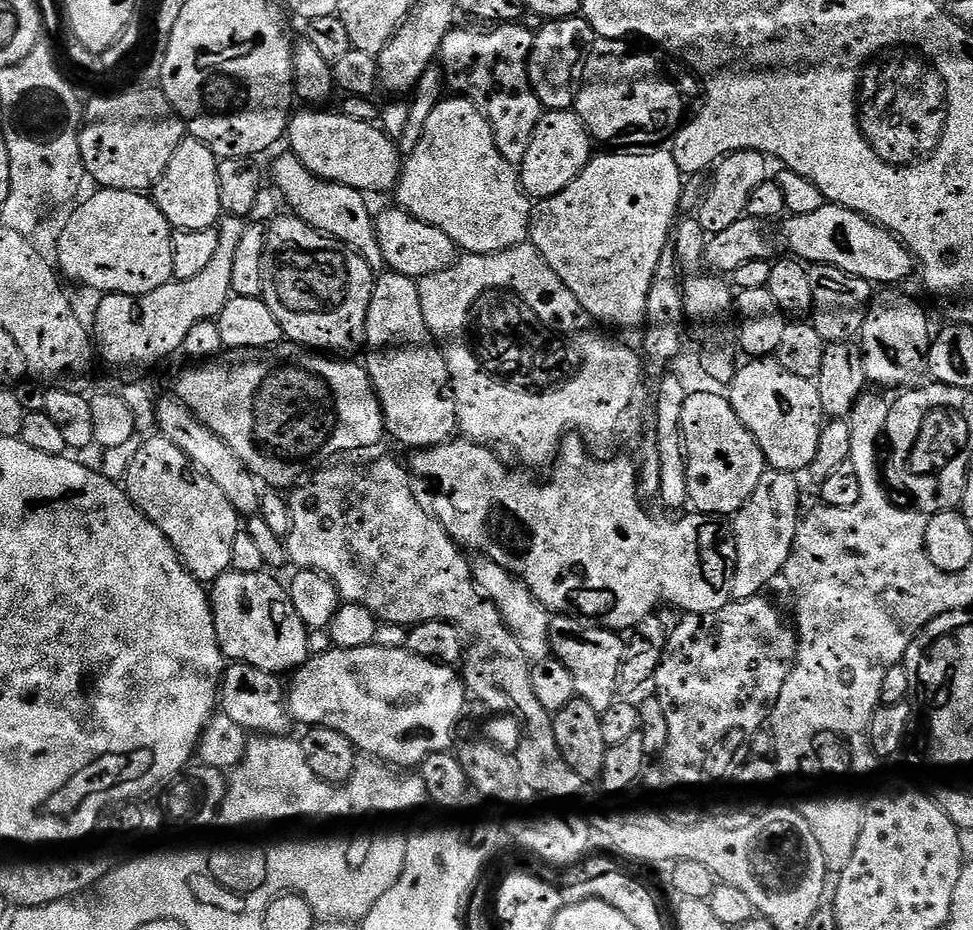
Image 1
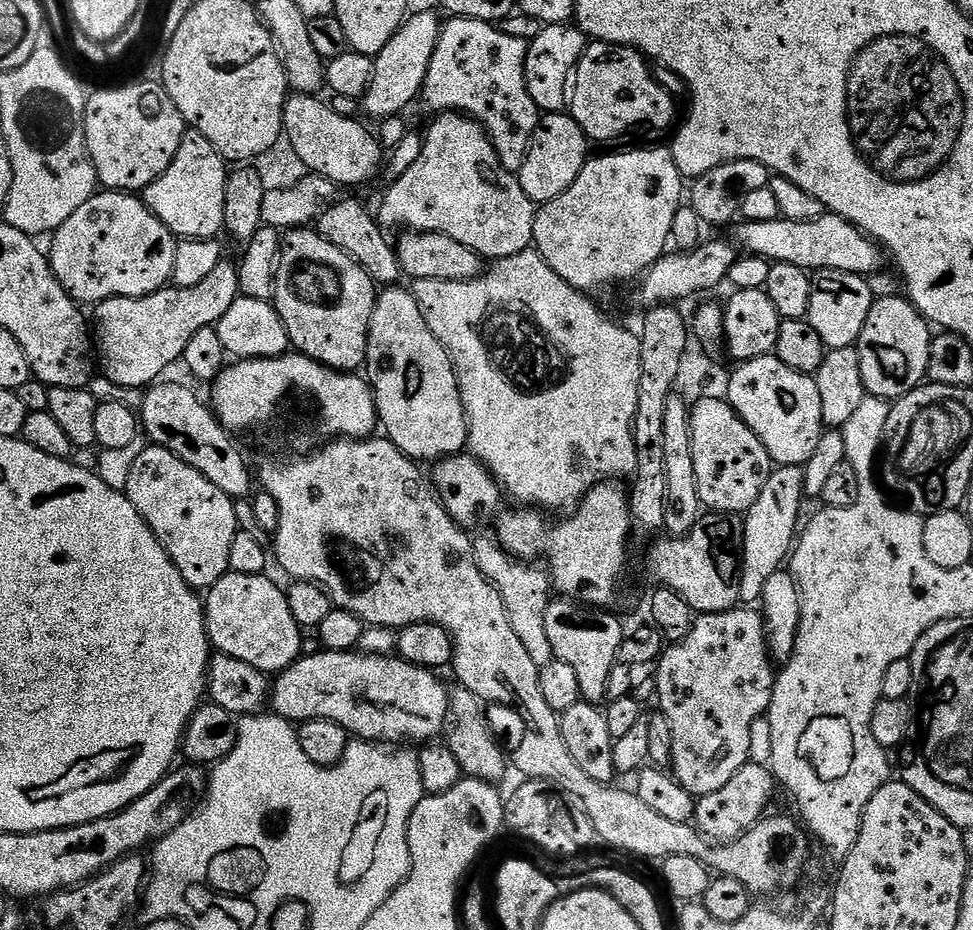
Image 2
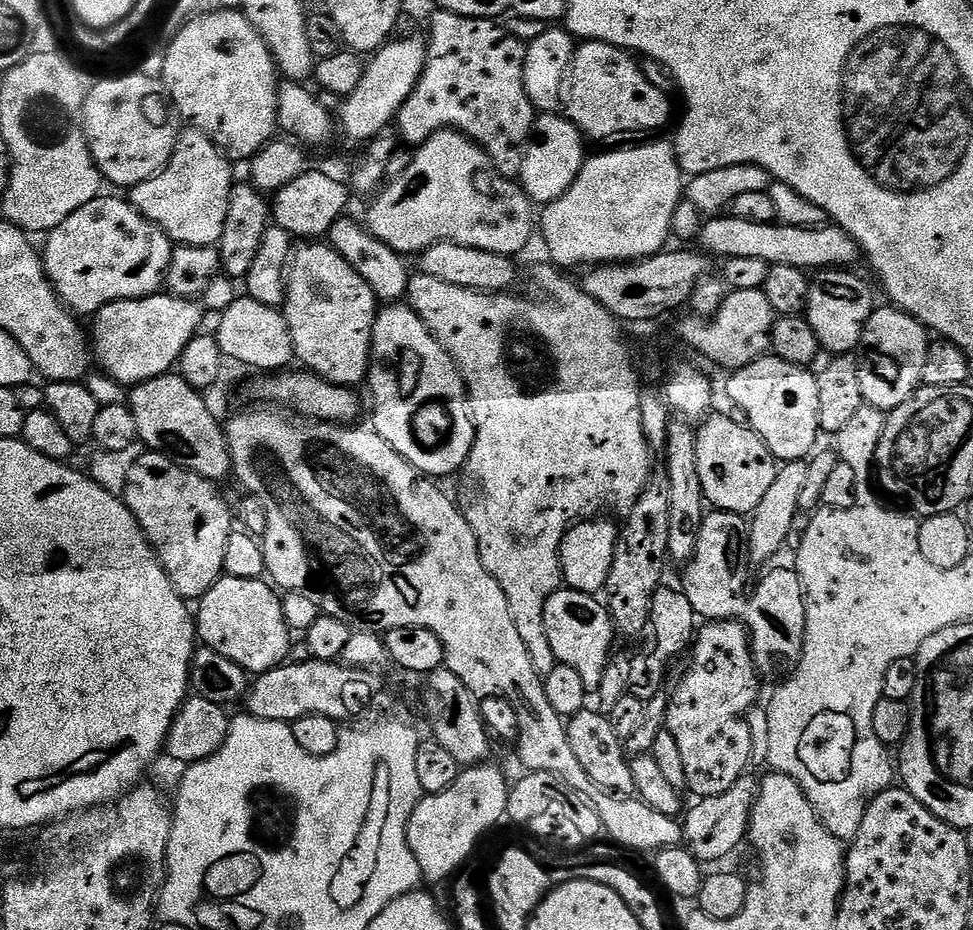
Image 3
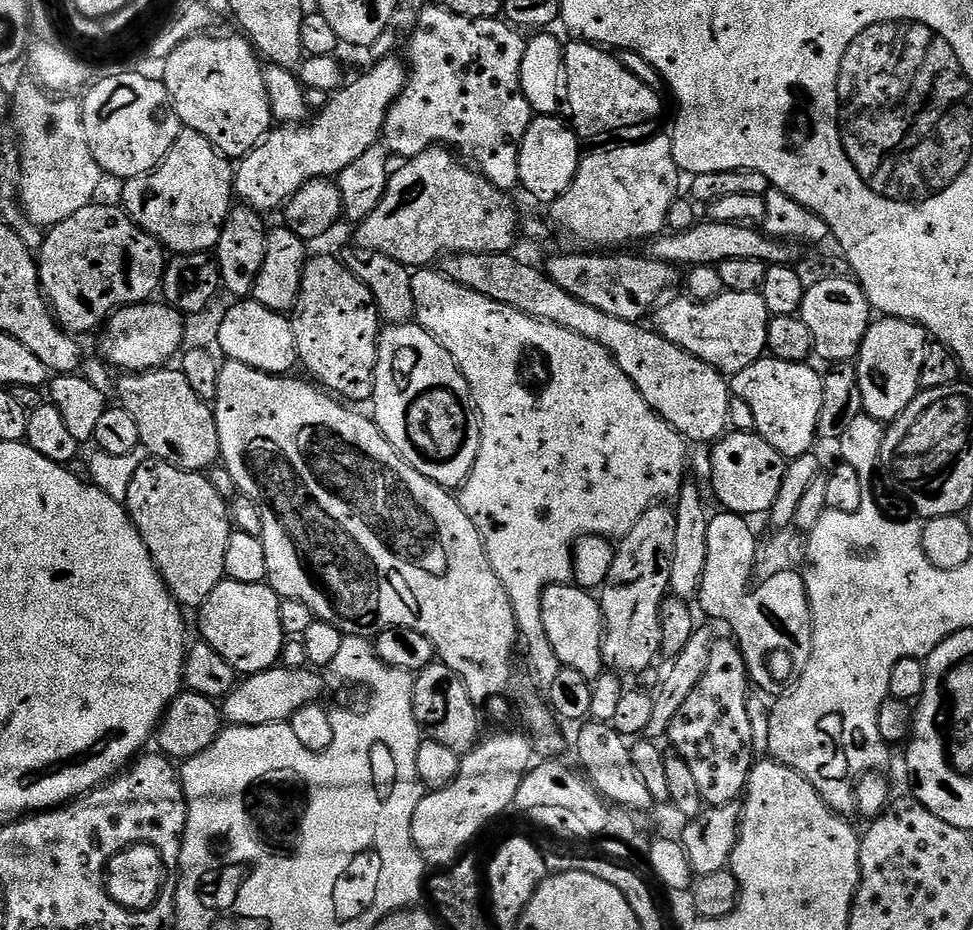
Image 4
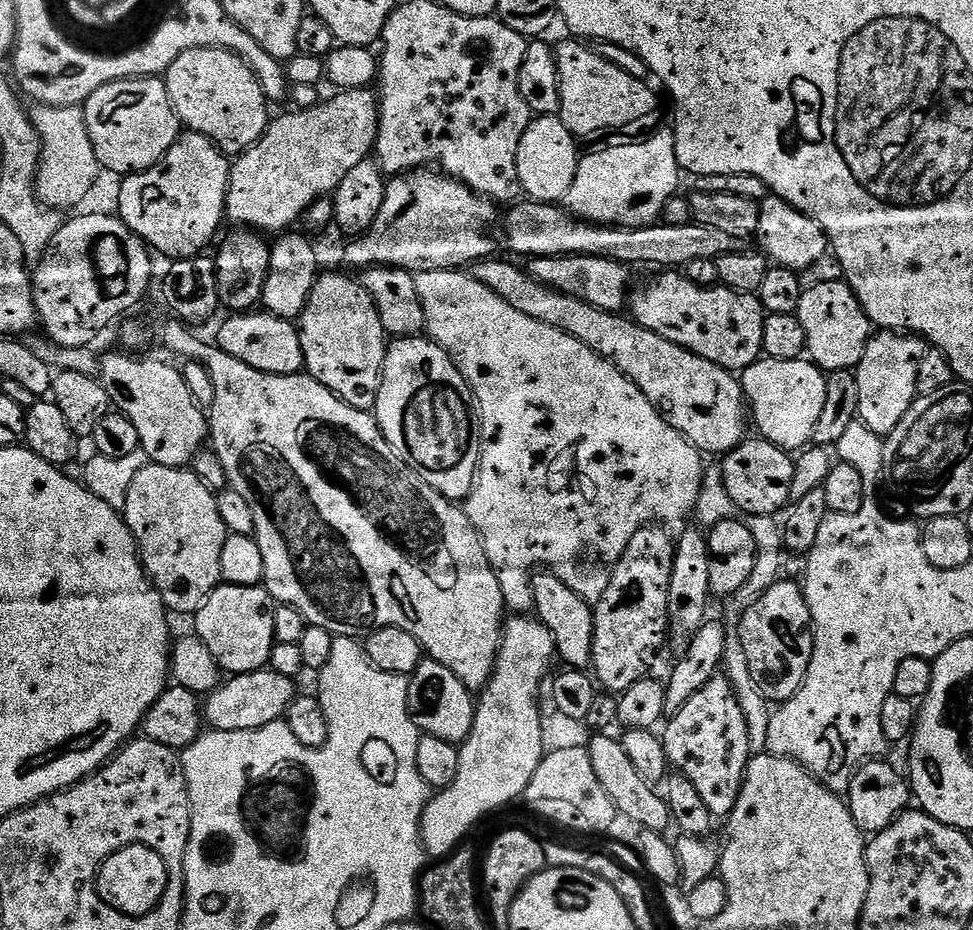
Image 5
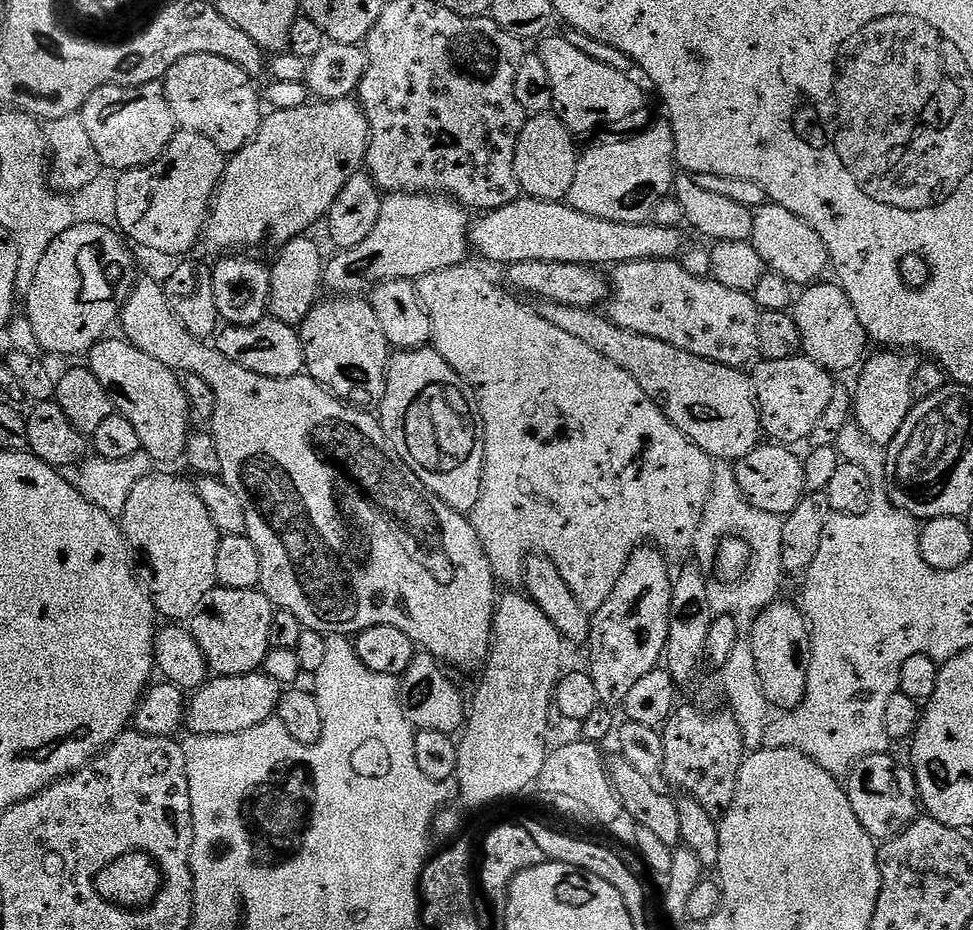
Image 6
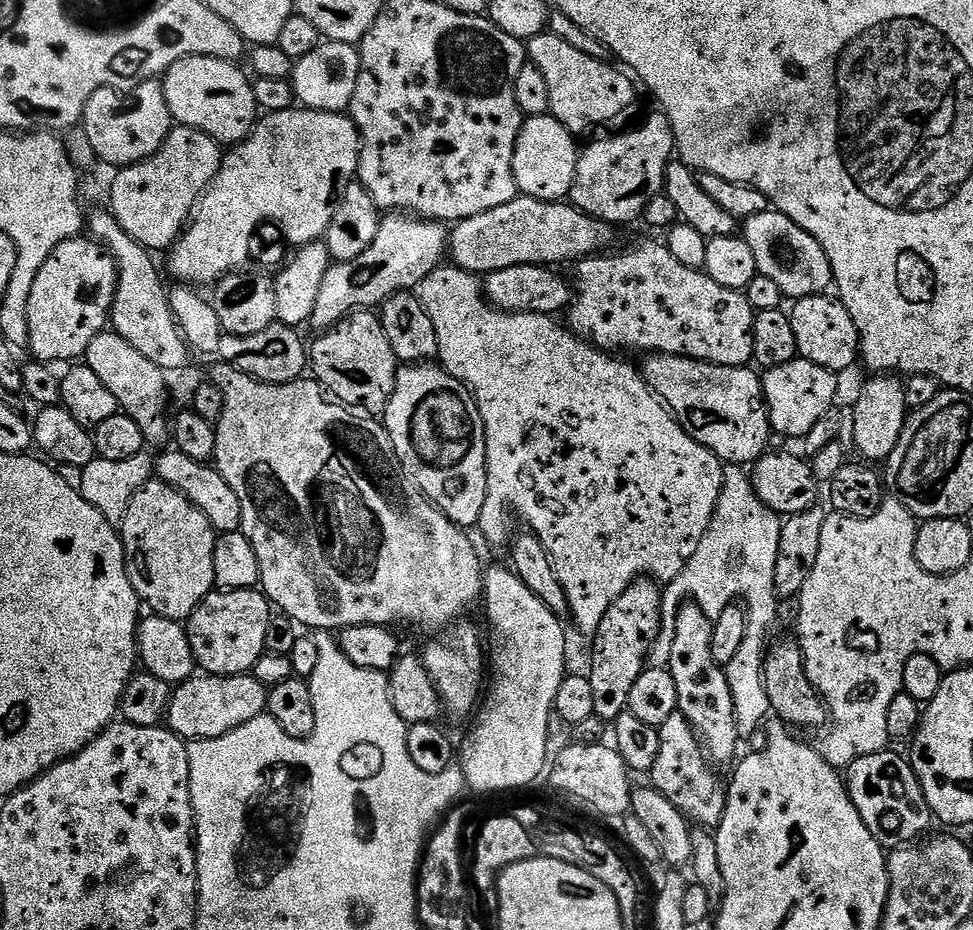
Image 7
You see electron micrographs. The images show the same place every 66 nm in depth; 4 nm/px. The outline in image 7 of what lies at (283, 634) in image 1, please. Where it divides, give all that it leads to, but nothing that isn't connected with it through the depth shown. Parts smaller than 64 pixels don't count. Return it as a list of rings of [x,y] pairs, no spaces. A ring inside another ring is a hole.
[[[256,588],[242,590],[213,590],[188,617],[186,627],[190,638],[190,650],[196,659],[197,669],[210,676],[242,676],[251,673],[254,662],[265,653],[266,630],[274,615],[273,605],[263,591]]]

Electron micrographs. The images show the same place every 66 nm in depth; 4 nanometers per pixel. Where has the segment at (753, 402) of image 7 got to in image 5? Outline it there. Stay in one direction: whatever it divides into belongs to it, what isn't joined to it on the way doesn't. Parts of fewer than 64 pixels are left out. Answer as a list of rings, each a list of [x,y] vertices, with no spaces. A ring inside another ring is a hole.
[[[489,258],[471,265],[471,275],[475,276],[478,282],[482,282],[482,286],[490,286],[490,290],[494,290],[494,294],[498,294],[502,302],[510,302],[514,310],[522,310],[522,314],[578,338],[578,342],[590,346],[590,350],[609,360],[619,372],[626,374],[626,378],[630,378],[630,382],[634,382],[634,386],[638,386],[638,390],[642,390],[642,394],[646,394],[646,398],[650,398],[653,406],[663,414],[665,422],[674,426],[674,430],[681,432],[695,448],[700,449],[701,453],[727,454],[744,443],[746,401],[741,381],[733,373],[714,362],[706,362],[706,358],[698,358],[698,354],[662,338],[662,334],[654,334],[654,330],[646,330],[646,326],[636,323],[627,315],[620,312],[607,312],[598,306],[590,306],[578,298],[570,298],[570,294],[562,294],[535,280],[531,271],[524,269],[523,272],[518,265],[511,264],[508,260],[496,259]]]

